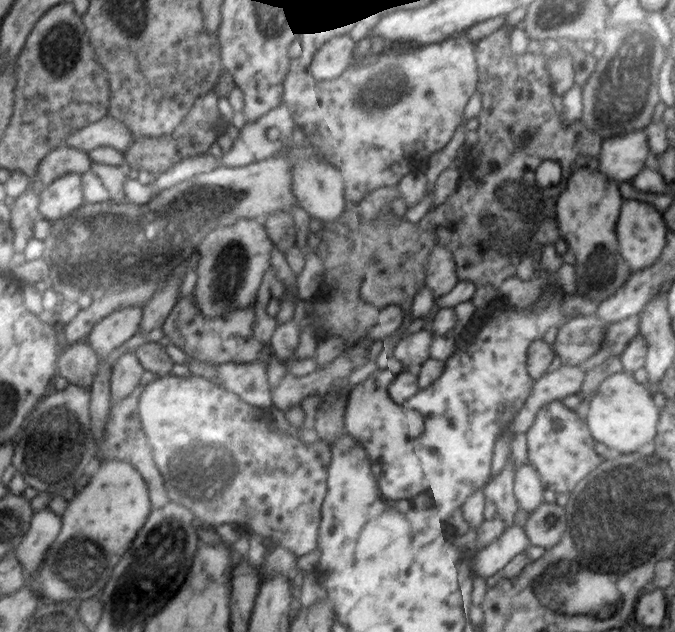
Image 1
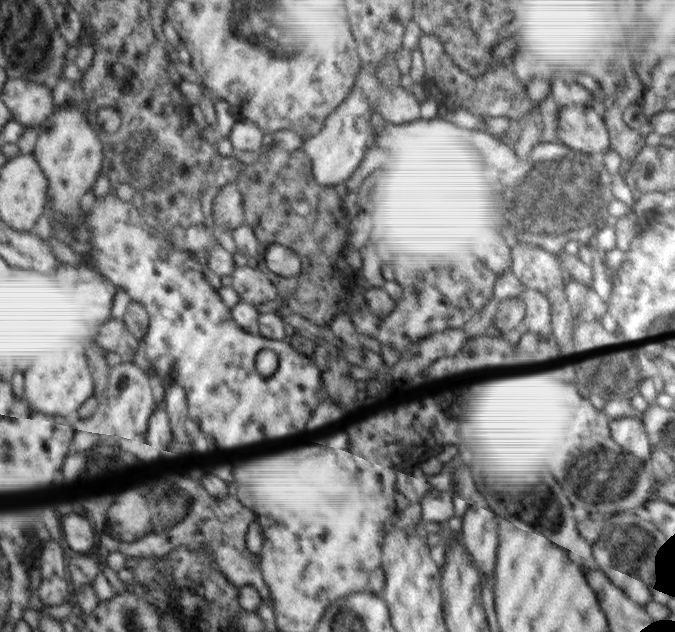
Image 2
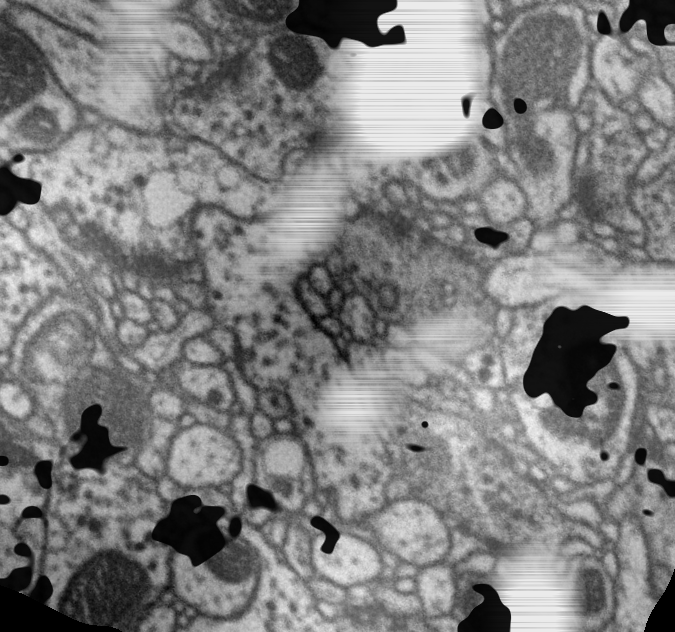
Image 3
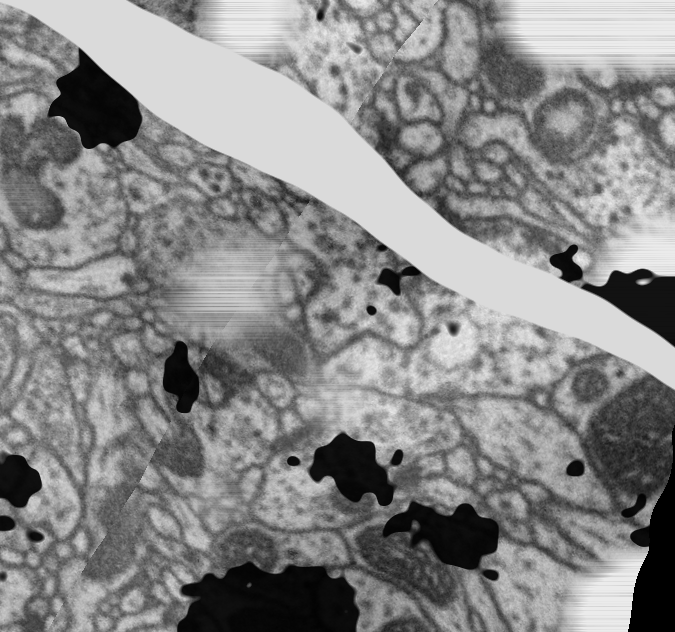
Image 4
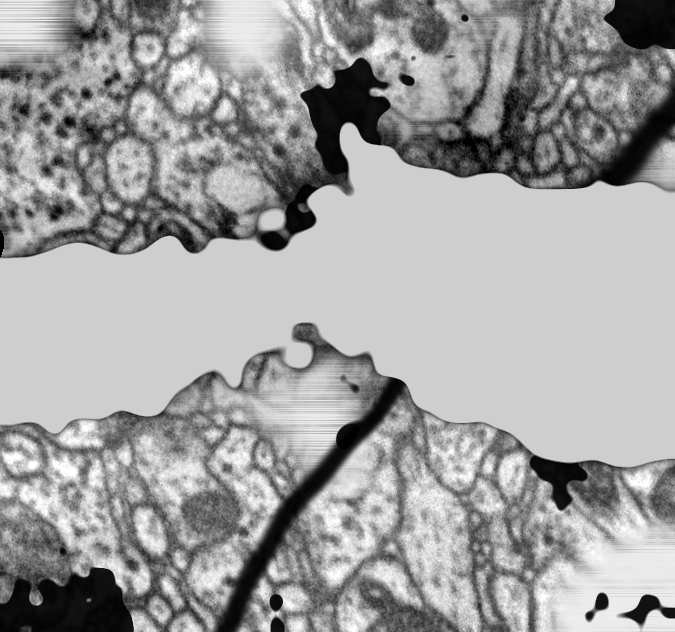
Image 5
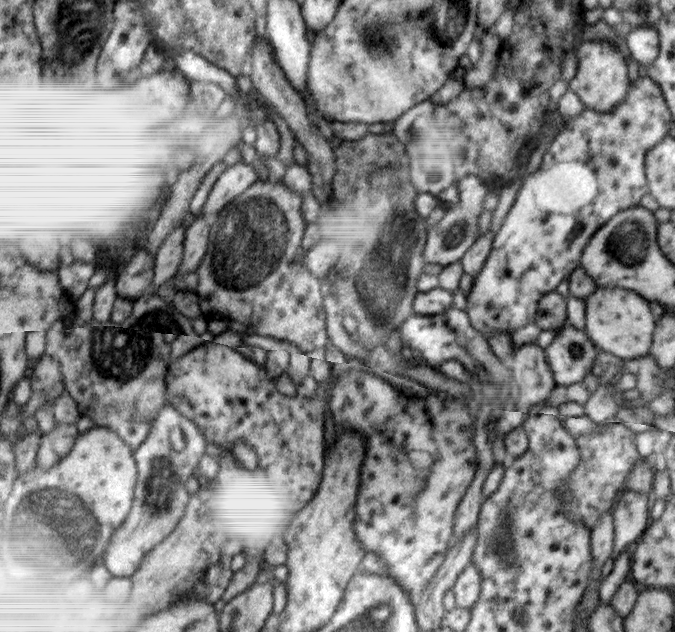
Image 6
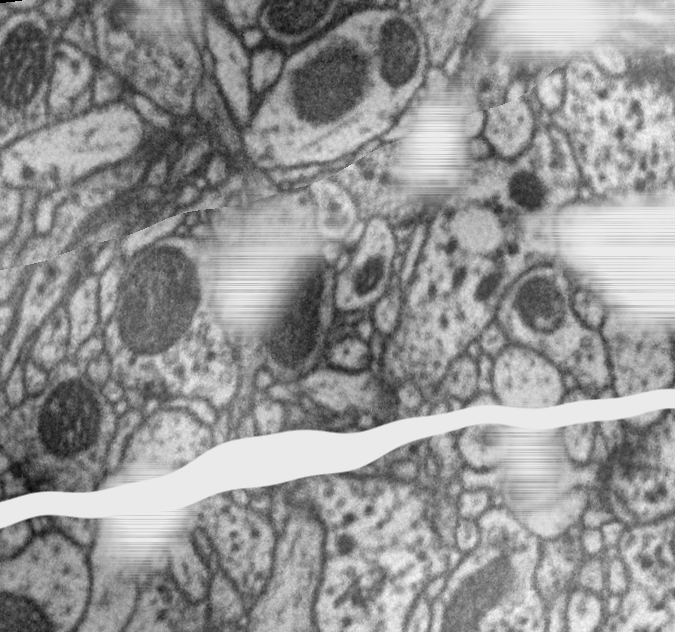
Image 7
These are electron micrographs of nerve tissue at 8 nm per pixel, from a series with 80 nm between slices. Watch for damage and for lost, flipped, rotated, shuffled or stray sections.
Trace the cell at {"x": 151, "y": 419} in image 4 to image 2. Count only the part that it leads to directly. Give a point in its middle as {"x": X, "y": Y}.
{"x": 497, "y": 252}

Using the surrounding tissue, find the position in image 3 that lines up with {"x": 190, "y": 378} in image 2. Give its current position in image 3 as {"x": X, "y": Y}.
{"x": 244, "y": 335}

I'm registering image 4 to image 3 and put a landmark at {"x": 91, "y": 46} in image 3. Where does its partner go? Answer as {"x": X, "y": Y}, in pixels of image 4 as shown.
{"x": 551, "y": 483}

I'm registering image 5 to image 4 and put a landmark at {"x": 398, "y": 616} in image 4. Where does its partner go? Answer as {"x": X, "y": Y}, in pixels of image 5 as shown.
{"x": 653, "y": 481}

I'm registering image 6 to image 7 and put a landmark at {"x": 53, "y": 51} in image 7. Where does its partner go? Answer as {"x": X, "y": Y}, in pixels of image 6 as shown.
{"x": 108, "y": 13}

